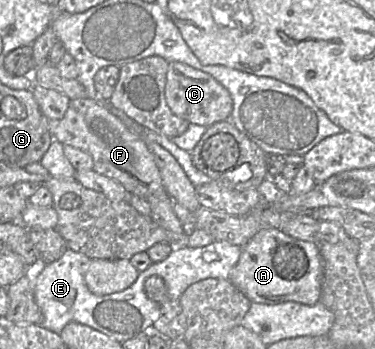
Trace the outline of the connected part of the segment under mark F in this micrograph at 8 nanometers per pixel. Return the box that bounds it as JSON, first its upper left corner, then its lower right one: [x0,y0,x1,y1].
[48,97,165,198]

